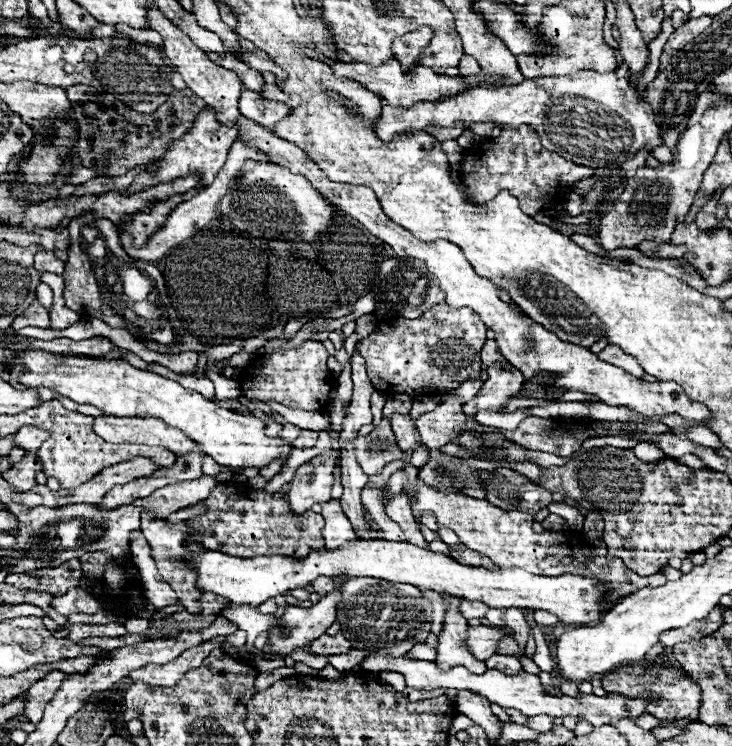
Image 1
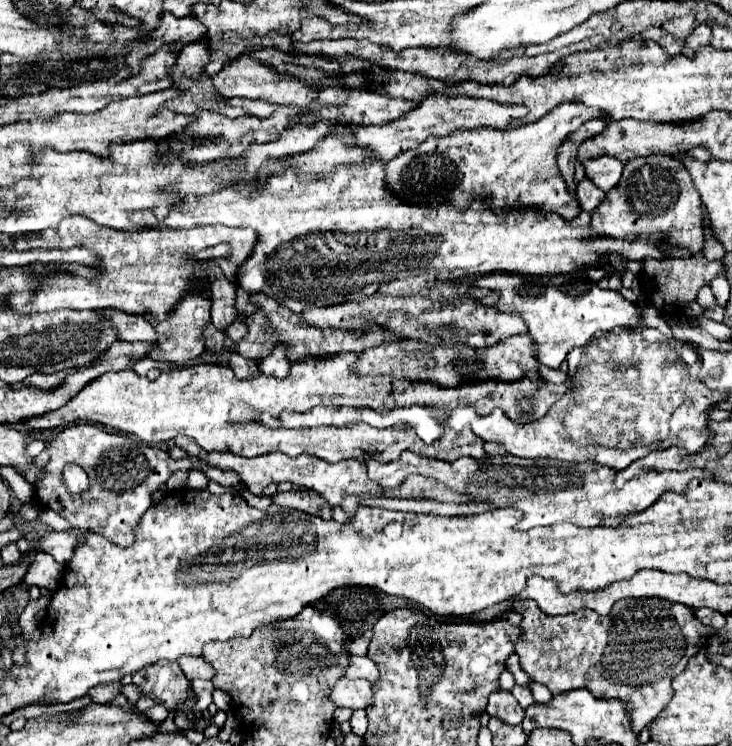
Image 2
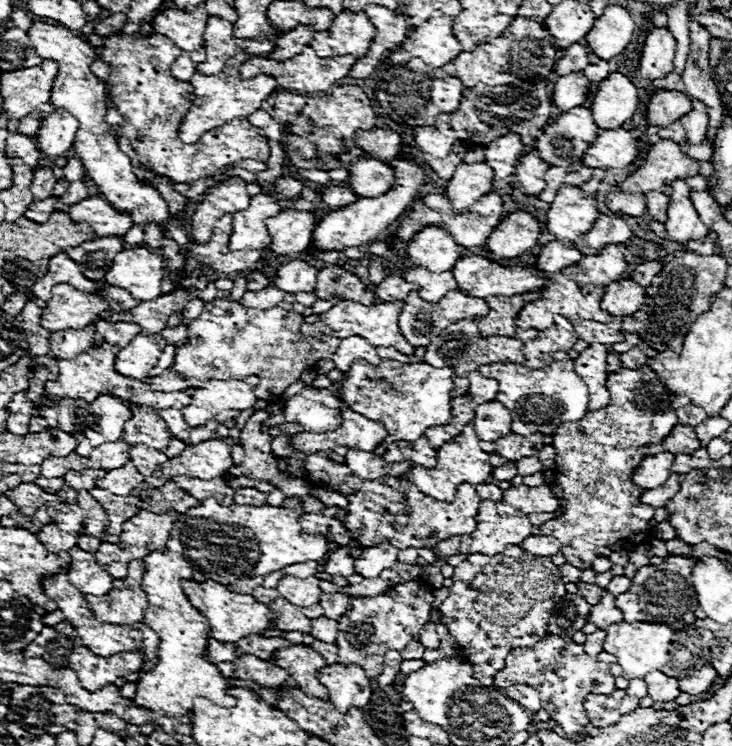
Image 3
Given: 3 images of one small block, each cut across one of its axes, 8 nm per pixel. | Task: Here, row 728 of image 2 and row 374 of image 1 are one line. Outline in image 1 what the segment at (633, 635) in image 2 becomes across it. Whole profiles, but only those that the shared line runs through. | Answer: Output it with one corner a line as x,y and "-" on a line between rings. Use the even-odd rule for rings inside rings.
608,344
598,356
600,356
600,360
604,360
604,362
608,362
612,366
618,366
618,368
622,368
626,372
632,372
634,376
640,376
640,378
644,376
644,370
640,368
640,364
636,364
636,358
628,356
622,348
616,348
614,344

